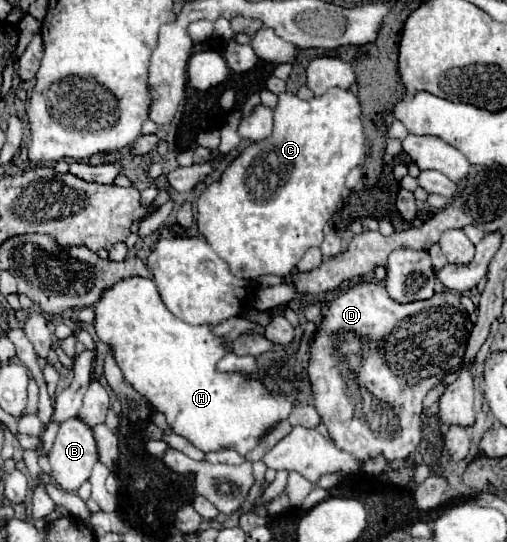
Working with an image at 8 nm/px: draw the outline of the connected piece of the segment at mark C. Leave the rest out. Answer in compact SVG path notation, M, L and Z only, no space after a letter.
M328 89L322 97L314 97L310 101L302 101L298 99L294 93L280 93L278 95L278 105L274 109L274 133L266 139L266 141L256 141L250 147L246 147L232 163L230 167L222 173L222 177L218 181L214 181L212 185L208 185L204 189L204 193L200 195L196 207L198 207L198 229L200 233L206 237L206 241L212 245L212 249L230 265L230 271L236 277L246 277L246 279L256 279L262 275L288 275L296 263L300 261L300 257L310 249L310 247L318 247L324 239L324 225L328 223L328 219L334 215L338 201L342 199L342 191L344 191L344 181L346 175L350 173L352 167L360 165L364 161L366 155L366 137L362 133L362 119L360 119L360 103L358 97L352 95L352 91L344 91L344 89Z

